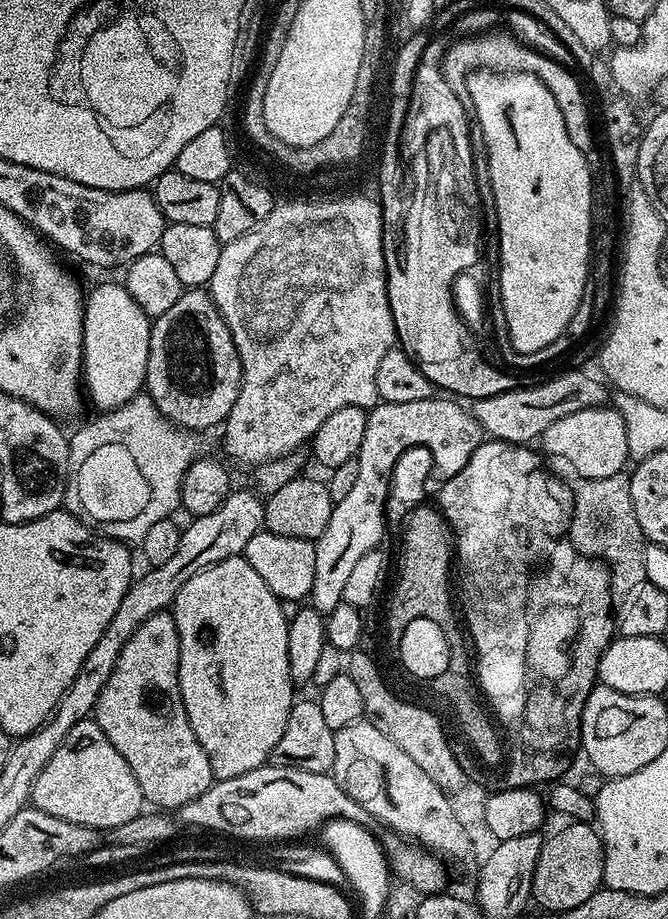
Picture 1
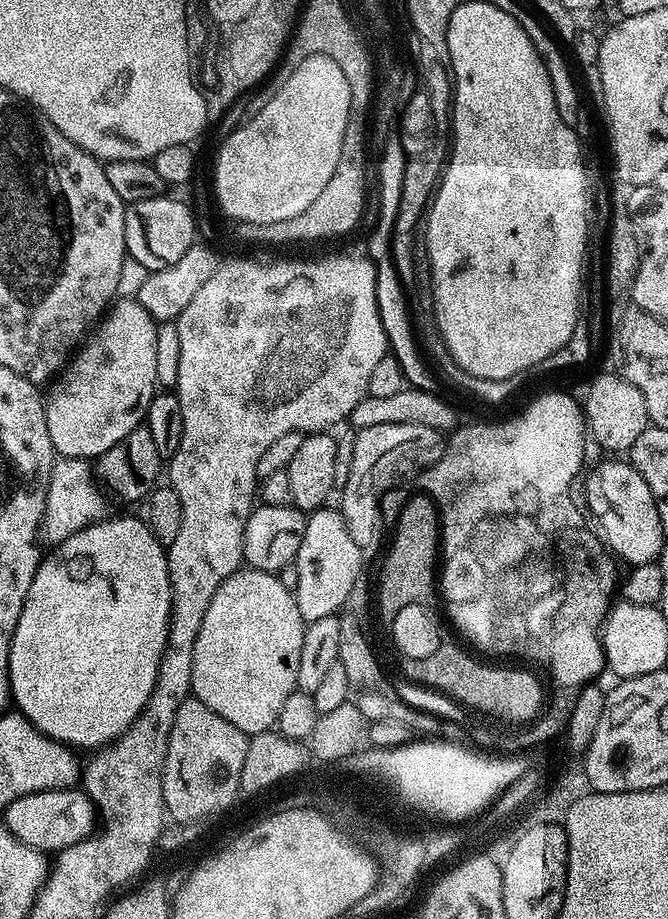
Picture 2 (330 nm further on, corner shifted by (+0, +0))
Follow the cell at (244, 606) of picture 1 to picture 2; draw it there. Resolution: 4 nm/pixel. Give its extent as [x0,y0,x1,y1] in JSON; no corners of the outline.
[191,567,306,734]

